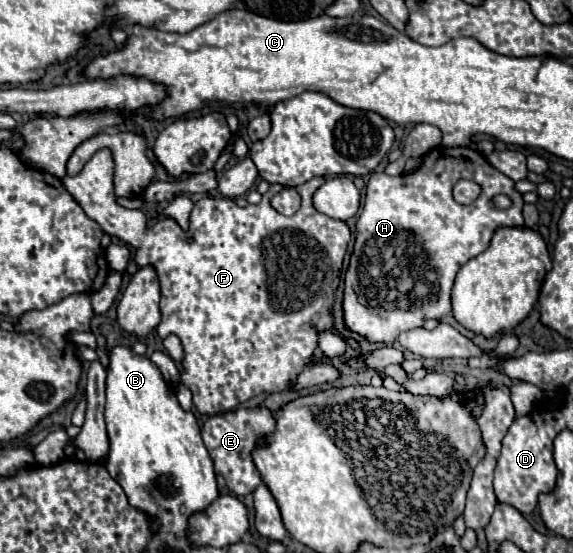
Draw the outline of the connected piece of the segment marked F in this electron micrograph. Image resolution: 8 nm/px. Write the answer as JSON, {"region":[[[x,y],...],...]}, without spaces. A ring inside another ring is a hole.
{"region":[[[109,150],[97,152],[75,178],[65,176],[63,184],[77,200],[83,212],[95,220],[101,230],[133,248],[137,268],[153,266],[161,286],[161,322],[159,336],[175,334],[183,344],[181,384],[193,394],[193,404],[201,414],[223,414],[263,392],[283,392],[289,382],[311,364],[317,346],[319,328],[331,328],[333,292],[339,286],[339,274],[347,244],[349,226],[319,214],[311,202],[325,178],[313,178],[297,188],[303,202],[297,214],[283,216],[271,208],[269,200],[281,186],[273,184],[255,206],[237,206],[229,198],[201,198],[191,212],[189,230],[181,230],[171,218],[159,220],[151,228],[141,226],[141,210],[127,210],[115,202],[113,194],[113,158]]]}

